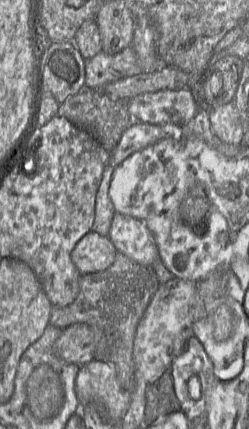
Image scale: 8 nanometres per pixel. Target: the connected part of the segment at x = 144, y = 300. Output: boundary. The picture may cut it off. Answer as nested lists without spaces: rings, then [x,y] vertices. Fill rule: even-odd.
[[[118,252],[107,269],[81,275],[79,292],[72,303],[52,305],[50,324],[61,329],[76,323],[91,327],[95,336],[94,360],[112,364],[122,387],[131,393],[135,387],[133,343],[136,329],[159,284],[152,266],[140,264]]]

